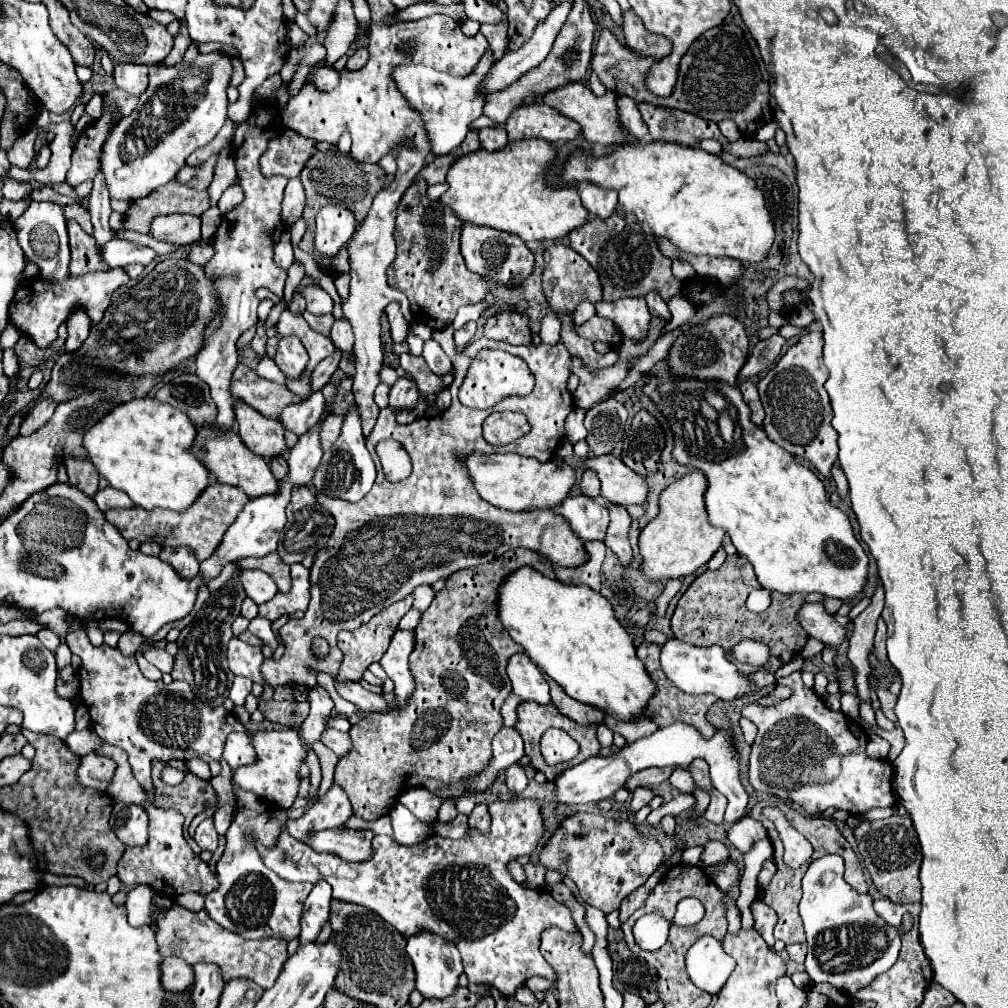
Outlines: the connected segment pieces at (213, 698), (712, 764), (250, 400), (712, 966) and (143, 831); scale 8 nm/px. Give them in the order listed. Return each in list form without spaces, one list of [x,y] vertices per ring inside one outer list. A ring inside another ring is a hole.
[[[237,567],[233,577],[217,591],[211,593],[211,597],[203,603],[201,611],[195,615],[193,625],[187,625],[181,629],[181,635],[177,639],[179,653],[175,657],[175,667],[171,677],[183,679],[189,683],[189,687],[211,707],[223,705],[223,701],[229,697],[229,689],[233,683],[233,675],[227,667],[227,643],[231,641],[231,623],[239,617],[241,601],[247,597],[243,591],[243,585],[239,583],[241,569]]]
[[[673,723],[663,729],[657,729],[653,735],[643,737],[633,741],[631,745],[627,743],[625,747],[617,749],[615,753],[609,755],[597,755],[591,757],[567,771],[563,771],[557,781],[555,781],[555,797],[561,803],[599,803],[601,799],[613,797],[617,789],[623,789],[627,779],[649,767],[666,767],[666,766],[689,766],[693,760],[703,759],[709,765],[709,777],[711,783],[717,791],[721,791],[727,797],[727,809],[725,809],[725,823],[737,823],[745,809],[747,809],[747,791],[743,789],[739,781],[739,753],[735,747],[735,739],[727,731],[715,731],[713,739],[703,739],[695,727],[687,723]]]
[[[239,363],[233,373],[231,395],[251,405],[261,415],[278,421],[281,409],[285,409],[289,403],[299,401],[299,397],[291,393],[285,385],[257,377],[255,371],[245,367],[243,363]]]
[[[701,937],[687,951],[687,975],[701,991],[717,995],[735,969],[735,959],[727,957],[721,941],[713,937]]]
[[[115,803],[111,813],[111,829],[127,847],[141,847],[149,839],[147,813],[141,805]]]

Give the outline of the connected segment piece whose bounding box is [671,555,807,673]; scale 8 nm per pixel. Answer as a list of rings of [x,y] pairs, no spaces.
[[[731,555],[717,571],[701,573],[683,597],[677,603],[677,609],[671,617],[671,629],[675,639],[687,641],[691,645],[721,645],[731,647],[745,639],[761,641],[769,647],[769,661],[765,665],[767,671],[775,673],[781,665],[801,653],[807,641],[807,633],[797,621],[797,611],[805,603],[803,595],[783,595],[771,593],[771,605],[763,613],[751,613],[745,607],[745,599],[751,589],[761,589],[753,567],[743,555]]]

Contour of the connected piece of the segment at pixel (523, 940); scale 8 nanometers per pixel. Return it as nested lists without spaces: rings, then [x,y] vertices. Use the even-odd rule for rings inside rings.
[[[519,797],[515,801],[493,801],[487,805],[491,817],[491,829],[487,835],[481,835],[477,829],[469,827],[467,835],[461,839],[447,839],[439,835],[427,837],[423,843],[399,847],[387,835],[377,835],[373,839],[373,859],[367,863],[349,863],[331,853],[317,853],[305,843],[297,843],[287,833],[287,813],[277,809],[277,819],[283,823],[281,837],[273,849],[261,847],[259,853],[271,871],[287,881],[327,881],[333,887],[335,899],[363,905],[391,923],[405,939],[417,935],[419,931],[431,931],[451,943],[457,945],[463,967],[469,983],[489,983],[499,989],[505,997],[513,997],[515,989],[523,985],[529,977],[541,975],[555,981],[555,973],[551,965],[543,959],[539,951],[541,931],[549,925],[559,925],[565,931],[575,931],[575,923],[571,919],[571,911],[557,903],[543,889],[529,889],[515,883],[507,871],[507,865],[521,855],[531,855],[537,841],[543,837],[543,817],[541,817],[541,801]]]

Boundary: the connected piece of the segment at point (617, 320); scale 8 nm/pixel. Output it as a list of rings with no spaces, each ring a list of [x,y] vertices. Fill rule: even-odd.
[[[619,299],[613,303],[599,301],[595,303],[597,315],[611,319],[623,337],[631,339],[633,343],[647,339],[647,327],[651,315],[647,311],[647,303],[643,299]]]

